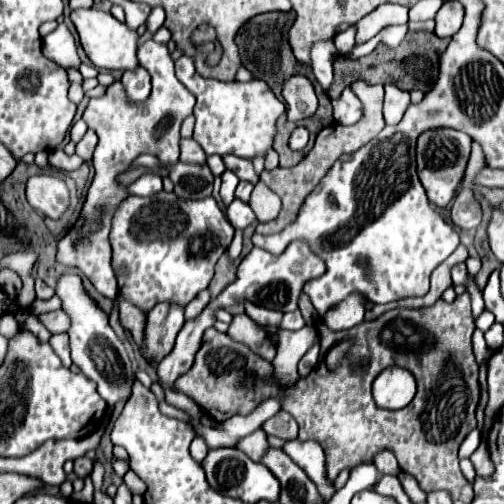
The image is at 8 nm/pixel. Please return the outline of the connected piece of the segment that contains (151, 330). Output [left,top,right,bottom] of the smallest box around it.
[140,304,184,364]

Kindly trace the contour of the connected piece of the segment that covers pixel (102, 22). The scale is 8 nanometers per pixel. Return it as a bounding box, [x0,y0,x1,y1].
[70,8,138,70]

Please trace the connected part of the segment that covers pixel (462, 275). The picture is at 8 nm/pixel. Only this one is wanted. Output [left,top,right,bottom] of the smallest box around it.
[450,264,484,316]

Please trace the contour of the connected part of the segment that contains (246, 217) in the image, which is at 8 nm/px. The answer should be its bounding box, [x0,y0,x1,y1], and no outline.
[226,198,256,230]

